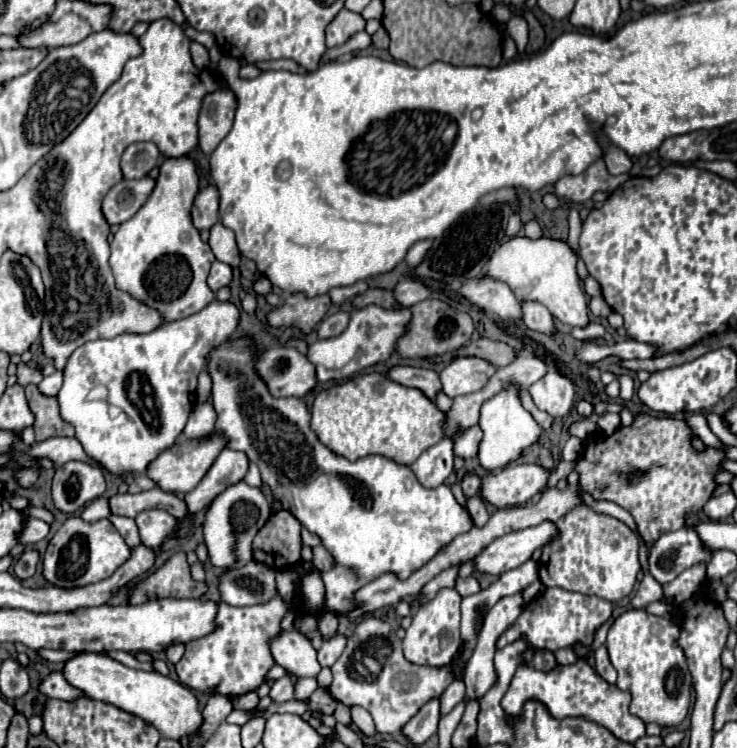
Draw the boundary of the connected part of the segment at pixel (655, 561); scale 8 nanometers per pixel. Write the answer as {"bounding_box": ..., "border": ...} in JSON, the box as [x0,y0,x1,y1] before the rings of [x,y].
{"bounding_box":[648,527,712,583],"border":[[[682,527],[678,531],[664,533],[656,545],[650,549],[648,571],[650,575],[664,583],[670,583],[684,569],[694,565],[706,565],[712,559],[712,551],[702,543],[692,527]]]}

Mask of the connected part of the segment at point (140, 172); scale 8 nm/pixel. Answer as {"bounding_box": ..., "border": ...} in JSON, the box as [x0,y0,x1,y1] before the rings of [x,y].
{"bounding_box":[122,141,160,179],"border":[[[142,141],[132,143],[122,155],[122,171],[124,179],[140,179],[160,161],[160,151],[154,143]]]}

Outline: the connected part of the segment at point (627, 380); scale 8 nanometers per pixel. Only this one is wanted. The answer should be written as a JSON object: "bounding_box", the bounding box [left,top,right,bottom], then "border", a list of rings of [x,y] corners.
{"bounding_box":[620,375,634,401],"border":[[[628,375],[620,377],[620,399],[628,401],[632,395],[634,395],[634,381],[632,381],[632,377],[628,377]]]}

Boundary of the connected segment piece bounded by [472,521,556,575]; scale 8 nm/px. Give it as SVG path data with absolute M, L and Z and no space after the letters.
M544 521L536 527L524 531L512 531L500 539L494 539L476 559L472 559L476 571L502 575L504 571L516 569L526 563L534 549L542 547L556 537L556 527L552 521Z

